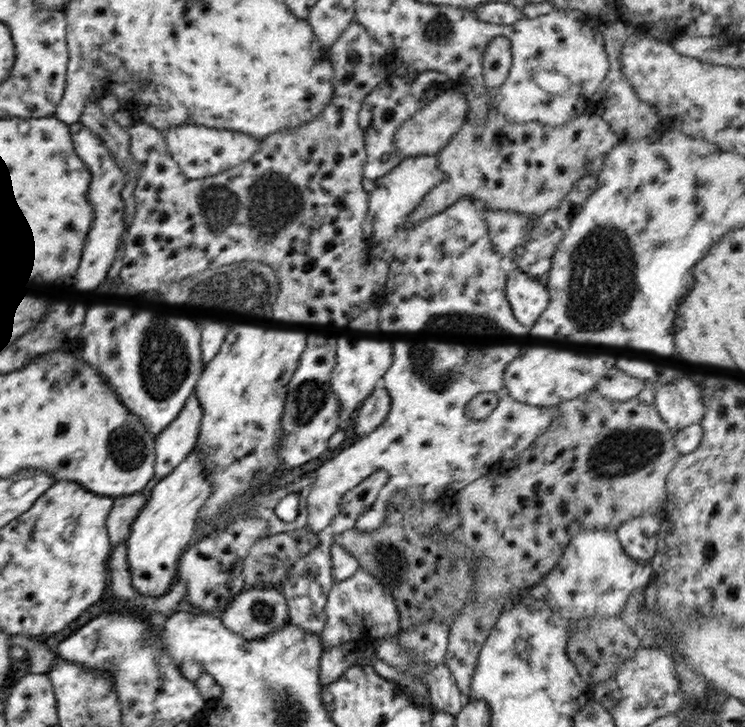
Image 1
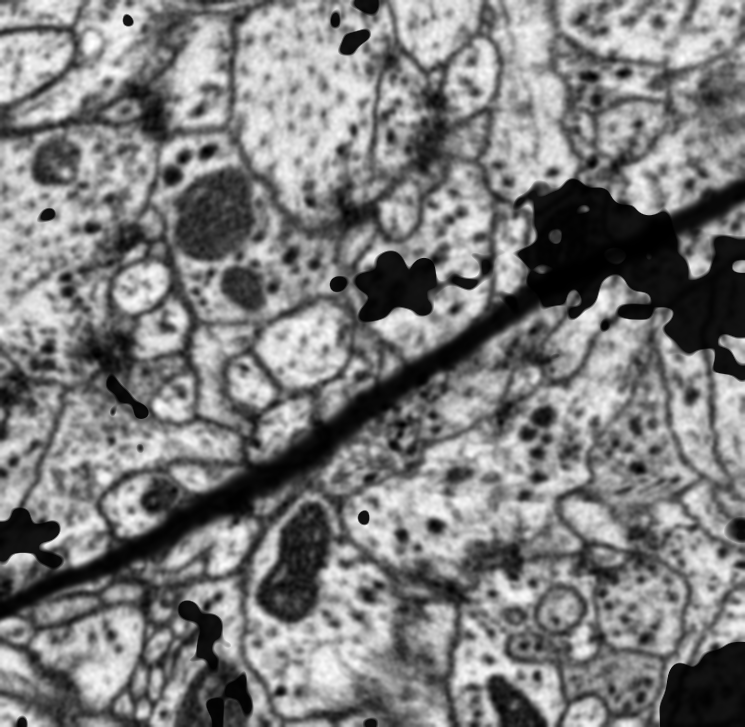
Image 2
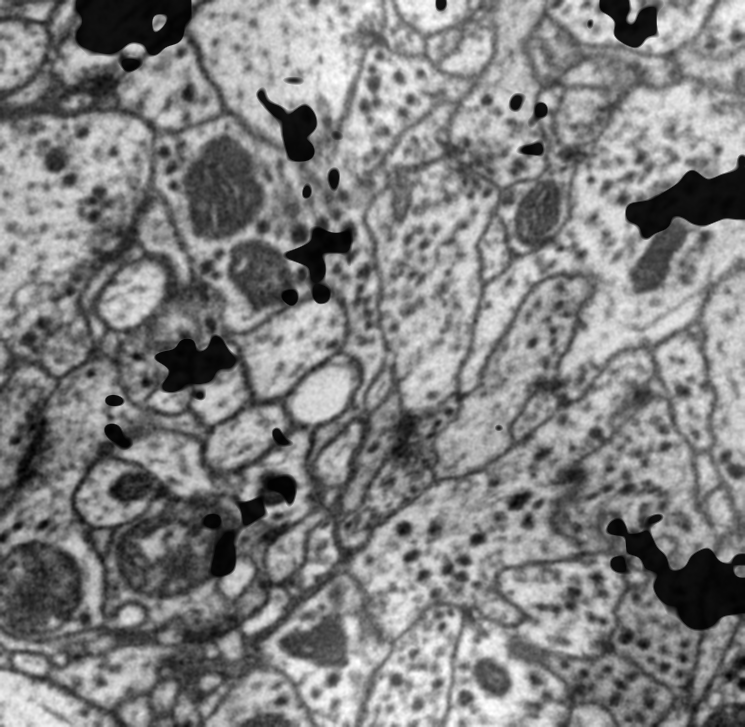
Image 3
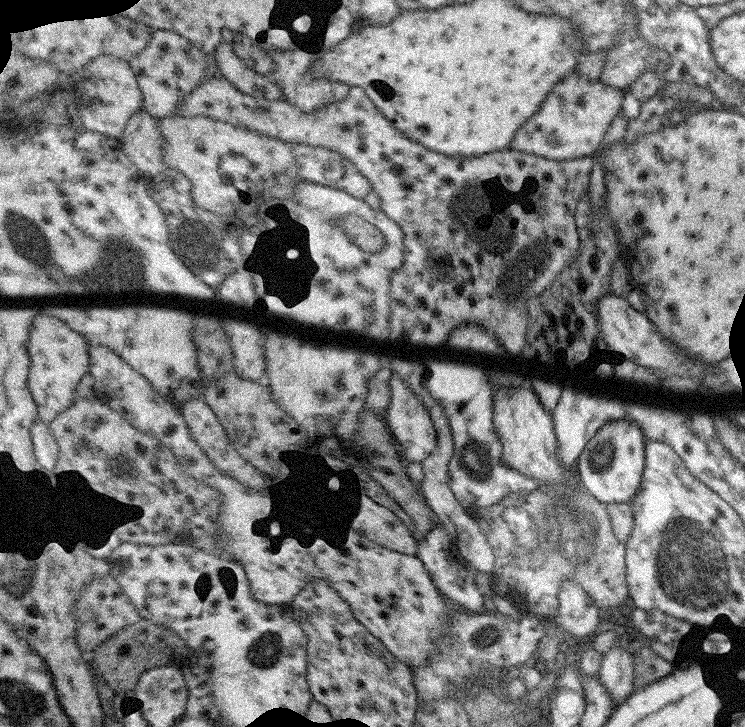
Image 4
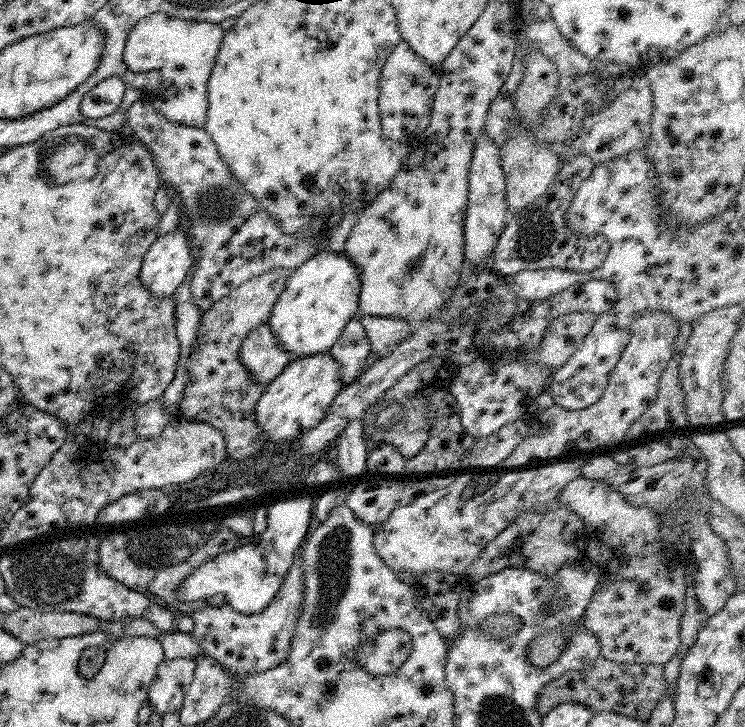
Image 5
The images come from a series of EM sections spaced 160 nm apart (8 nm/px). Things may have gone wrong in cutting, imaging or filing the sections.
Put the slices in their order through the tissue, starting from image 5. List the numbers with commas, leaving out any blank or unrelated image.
5, 2, 3, 4, 1

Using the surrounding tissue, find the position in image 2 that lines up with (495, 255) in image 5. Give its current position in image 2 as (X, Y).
(516, 266)

